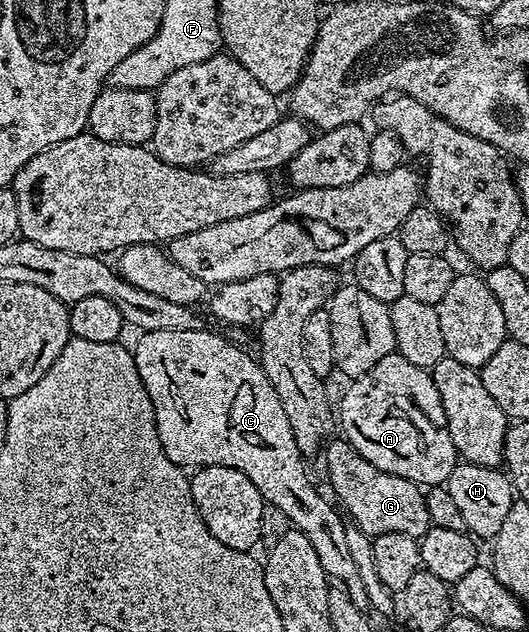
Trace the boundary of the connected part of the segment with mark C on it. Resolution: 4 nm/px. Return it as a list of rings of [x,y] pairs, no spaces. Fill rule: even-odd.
[[[210,329],[176,331],[174,335],[170,331],[144,331],[138,336],[135,347],[133,346],[137,373],[141,373],[141,385],[145,385],[149,401],[153,401],[157,437],[161,437],[161,449],[165,449],[165,457],[184,469],[221,465],[245,473],[245,477],[249,477],[249,481],[257,485],[257,493],[261,493],[264,503],[277,505],[277,509],[281,509],[285,517],[289,517],[292,528],[309,537],[328,580],[335,582],[336,579],[339,582],[336,584],[347,592],[349,601],[353,601],[357,609],[370,612],[369,596],[365,594],[361,573],[357,573],[357,565],[345,538],[348,524],[344,516],[337,510],[334,502],[326,503],[322,493],[311,484],[307,467],[303,464],[306,463],[305,456],[297,449],[297,441],[293,441],[289,417],[285,417],[285,409],[281,409],[281,401],[273,385],[269,385],[269,377],[265,377],[262,367],[252,356],[250,359],[239,348],[238,342],[232,341],[226,334],[223,335]],[[170,339],[179,342],[175,347],[175,355],[155,355],[155,343],[167,343]]]

